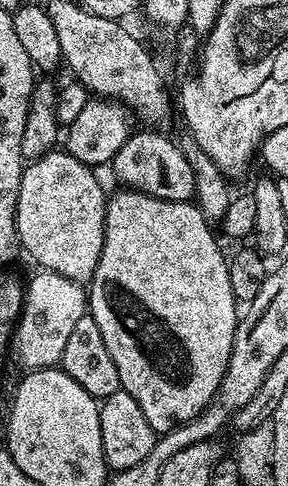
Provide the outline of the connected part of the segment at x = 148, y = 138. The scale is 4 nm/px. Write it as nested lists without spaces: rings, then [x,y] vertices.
[[[133,130],[126,145],[122,145],[122,149],[118,149],[118,153],[110,164],[110,170],[116,174],[116,179],[120,182],[117,184],[134,191],[141,191],[150,197],[158,197],[162,201],[186,203],[195,200],[195,171],[186,161],[179,142],[175,138],[167,139],[160,131],[163,130]]]

